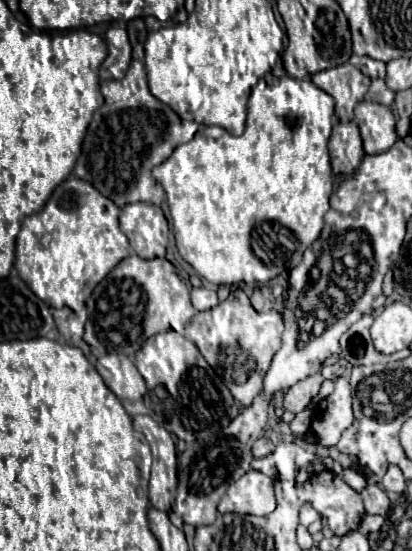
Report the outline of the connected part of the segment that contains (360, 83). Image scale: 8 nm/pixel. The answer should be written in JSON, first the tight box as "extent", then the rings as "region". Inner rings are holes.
{"extent":[312,62,370,122],"region":[[[348,62],[312,74],[312,82],[334,98],[336,116],[342,122],[353,118],[354,106],[364,98],[370,86],[370,78]]]}

